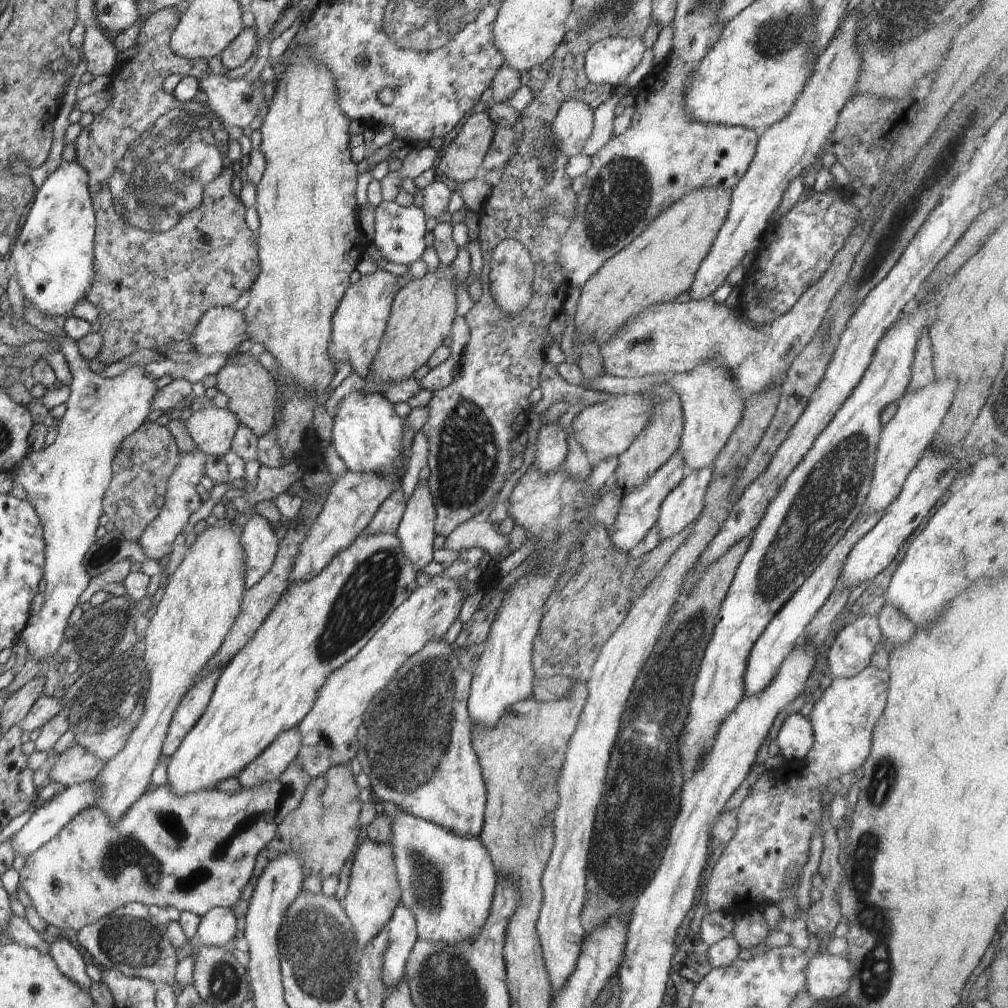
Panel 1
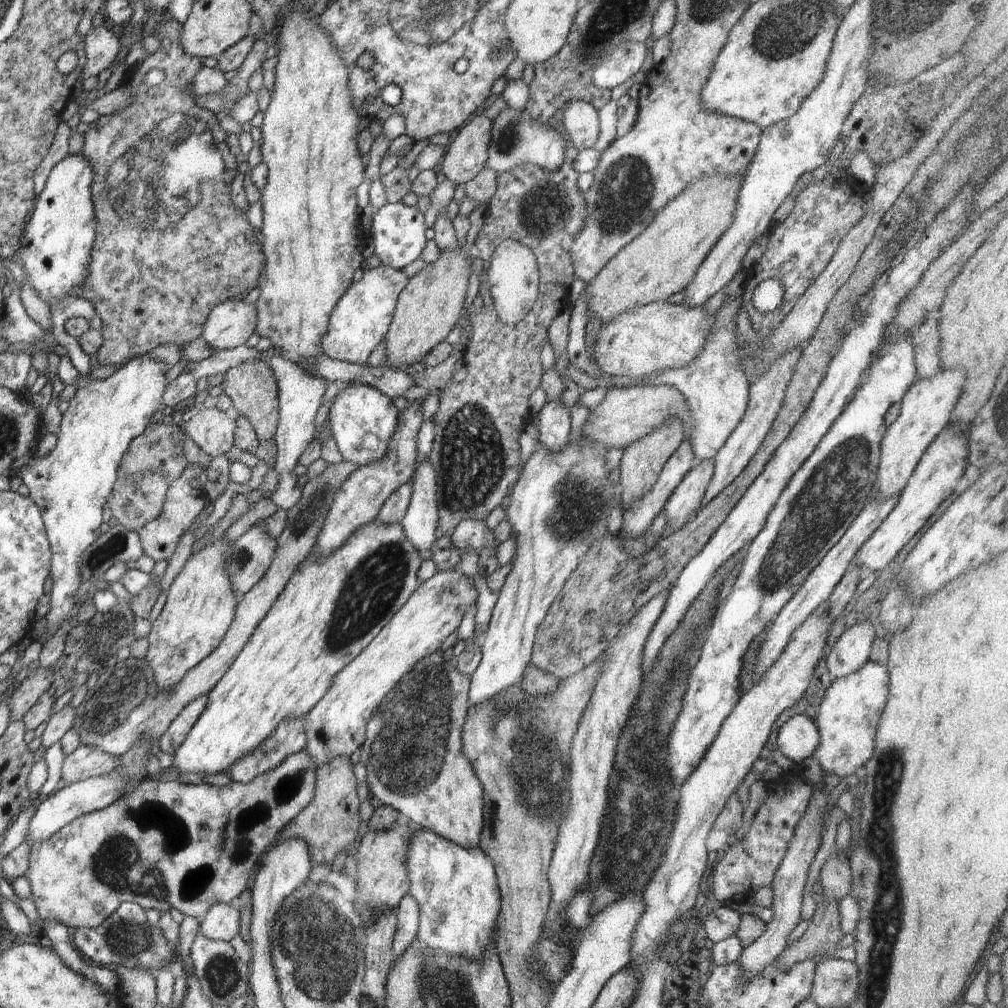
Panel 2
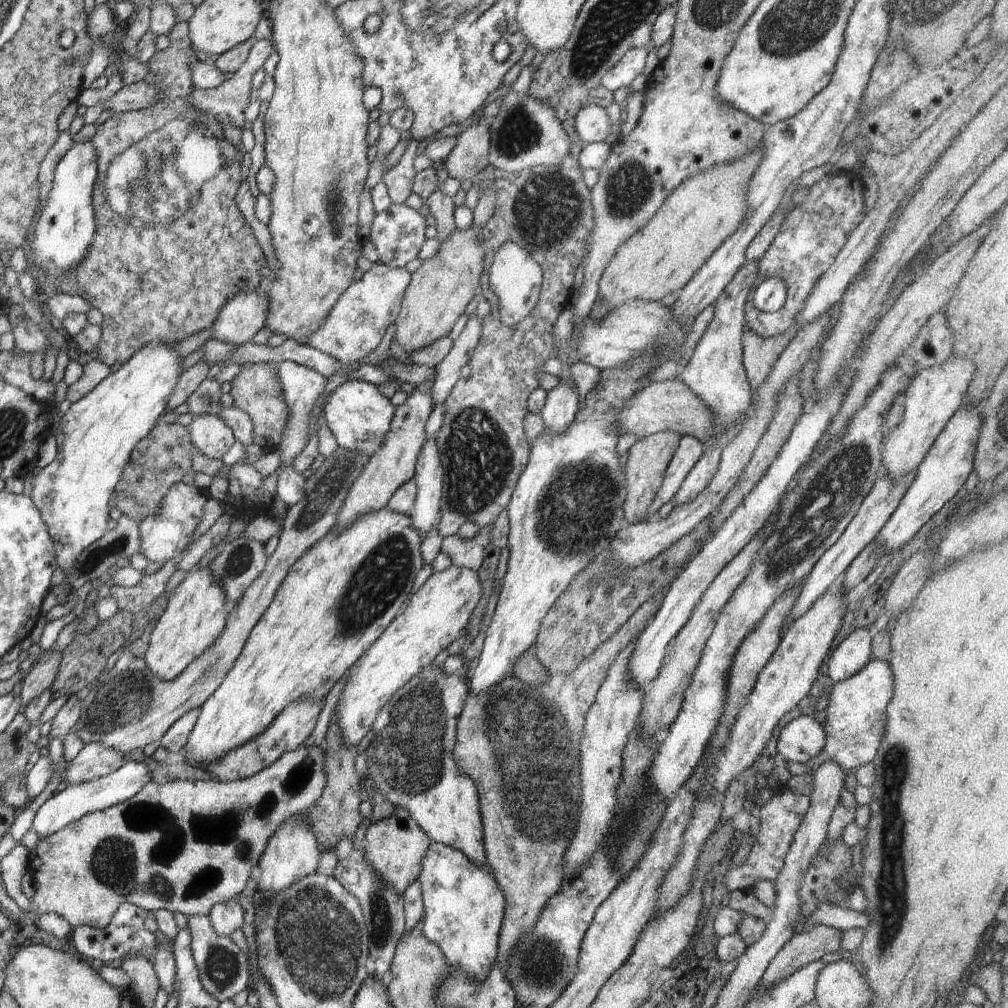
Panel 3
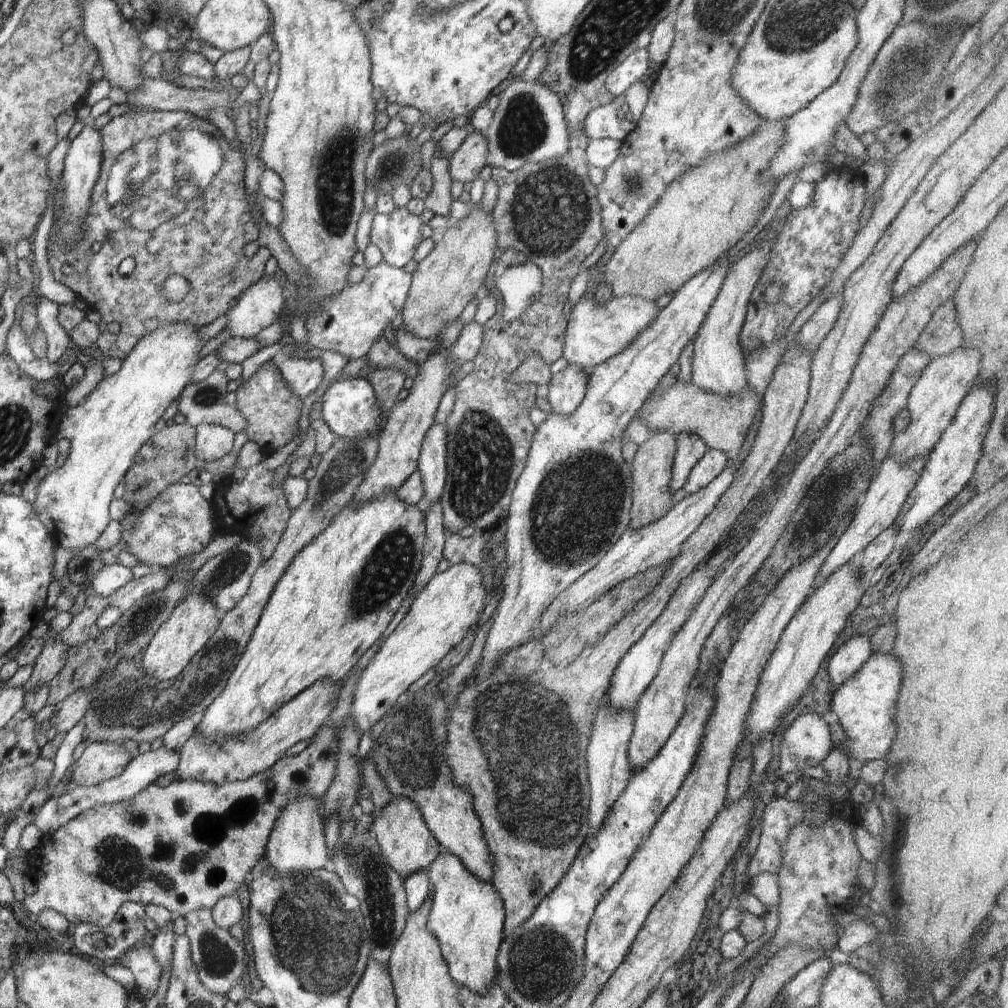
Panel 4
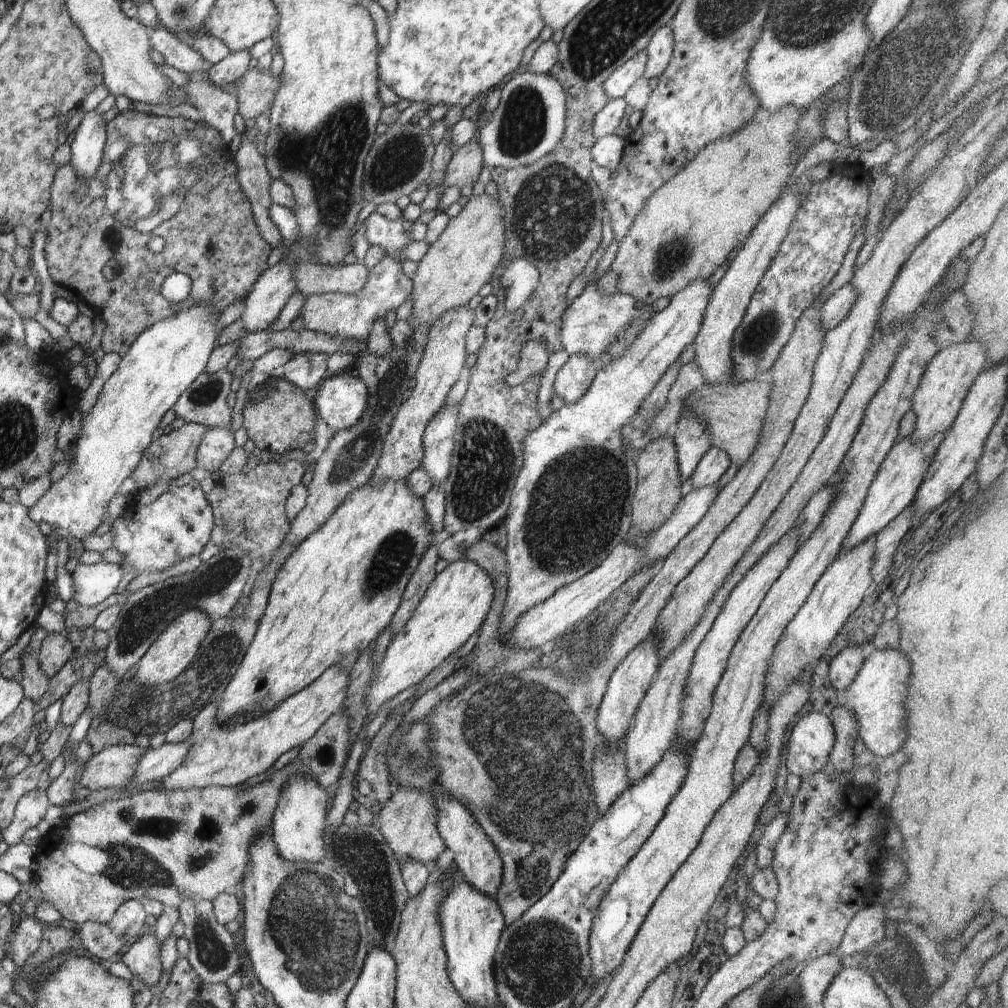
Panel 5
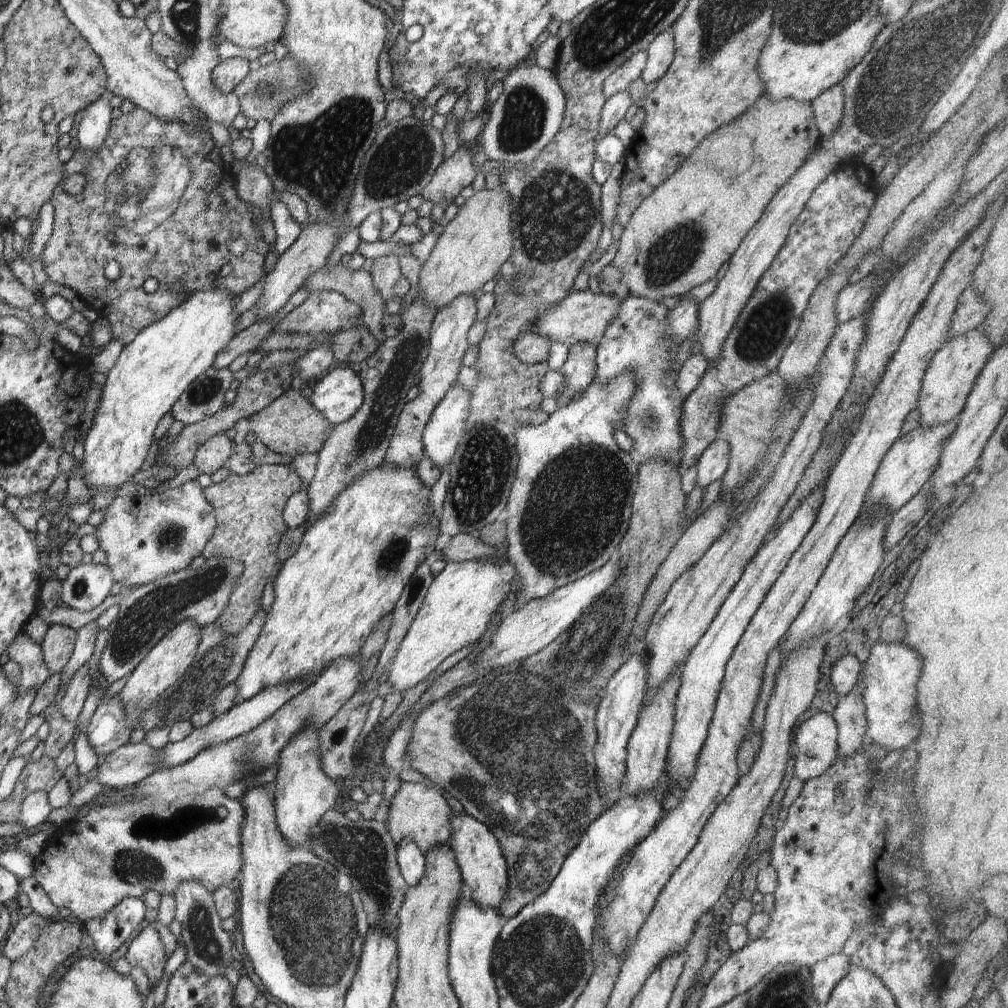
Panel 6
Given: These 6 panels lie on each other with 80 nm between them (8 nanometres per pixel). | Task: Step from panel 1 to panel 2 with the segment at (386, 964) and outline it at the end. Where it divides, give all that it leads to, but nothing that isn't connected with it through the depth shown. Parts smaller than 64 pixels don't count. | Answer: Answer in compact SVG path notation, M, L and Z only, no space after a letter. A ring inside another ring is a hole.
M406 893L400 900L397 910L397 933L393 938L393 960L400 958L401 952L406 950L417 938L420 909L418 903Z

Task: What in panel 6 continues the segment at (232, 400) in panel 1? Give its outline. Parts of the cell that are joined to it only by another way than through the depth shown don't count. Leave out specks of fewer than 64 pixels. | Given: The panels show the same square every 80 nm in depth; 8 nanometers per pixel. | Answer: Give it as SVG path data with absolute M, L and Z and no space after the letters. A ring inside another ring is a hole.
M293 385L270 406L252 414L244 422L244 426L248 427L248 430L254 433L254 437L272 452L296 457L319 452L328 438L326 432L328 432L328 428L332 427L332 424L306 400L300 391L300 386Z

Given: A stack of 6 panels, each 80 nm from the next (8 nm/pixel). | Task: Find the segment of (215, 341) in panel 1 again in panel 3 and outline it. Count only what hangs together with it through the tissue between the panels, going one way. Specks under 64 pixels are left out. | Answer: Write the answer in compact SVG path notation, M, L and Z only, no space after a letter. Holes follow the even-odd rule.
M258 287L249 293L238 293L220 309L217 319L211 326L213 339L229 342L236 347L252 341L253 336L266 327L269 304L269 294Z

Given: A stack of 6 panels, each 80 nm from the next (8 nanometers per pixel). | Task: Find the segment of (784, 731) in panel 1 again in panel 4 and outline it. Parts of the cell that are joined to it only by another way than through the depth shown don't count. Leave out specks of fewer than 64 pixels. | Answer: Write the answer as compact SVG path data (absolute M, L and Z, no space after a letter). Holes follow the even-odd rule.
M799 716L784 734L780 748L780 775L794 772L800 776L803 768L820 766L833 745L828 723L822 716Z

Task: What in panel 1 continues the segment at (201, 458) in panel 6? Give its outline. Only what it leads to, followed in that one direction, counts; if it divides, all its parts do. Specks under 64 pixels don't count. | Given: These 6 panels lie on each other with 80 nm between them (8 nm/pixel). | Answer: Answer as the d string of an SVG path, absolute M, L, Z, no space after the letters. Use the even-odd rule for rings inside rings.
M212 406L193 412L185 425L198 450L205 455L224 456L231 450L239 423L238 417L230 409Z

